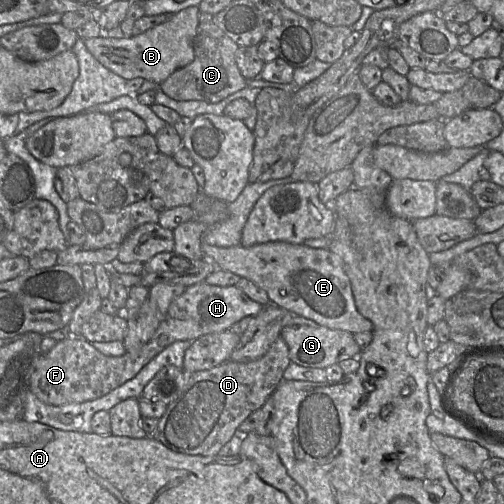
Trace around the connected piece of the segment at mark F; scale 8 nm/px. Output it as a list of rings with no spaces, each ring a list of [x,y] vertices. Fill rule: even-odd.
[[[165,316],[152,338],[138,350],[121,356],[107,356],[81,336],[67,335],[45,354],[39,354],[32,364],[29,390],[46,404],[59,406],[98,399],[135,377],[157,354],[176,341],[194,341],[203,335],[199,324]]]

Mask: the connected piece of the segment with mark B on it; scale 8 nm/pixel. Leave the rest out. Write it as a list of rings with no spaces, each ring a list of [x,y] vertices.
[[[191,6],[181,10],[162,24],[130,38],[111,38],[102,34],[84,39],[88,51],[106,68],[125,78],[137,77],[152,81],[158,86],[174,71],[194,60],[193,42],[197,34],[199,7]]]

